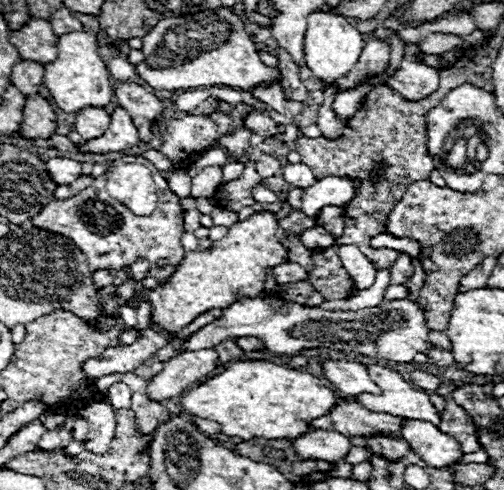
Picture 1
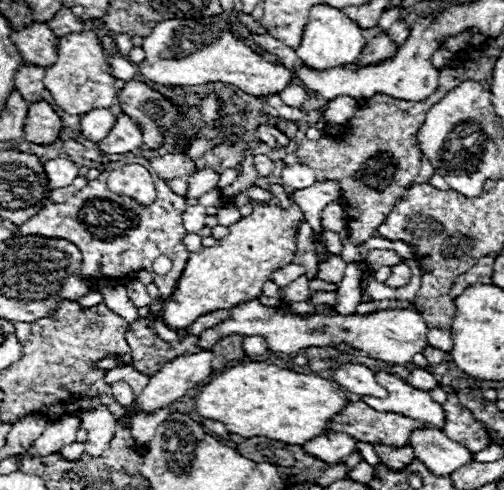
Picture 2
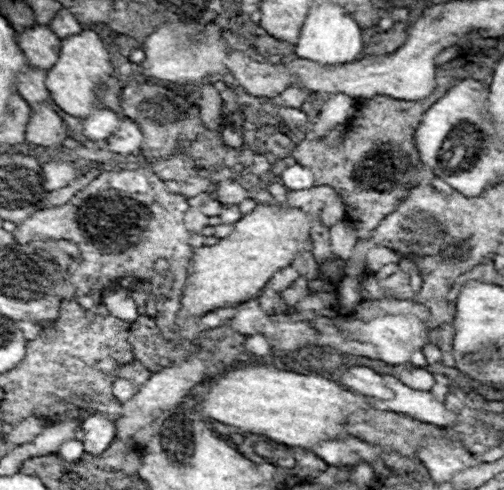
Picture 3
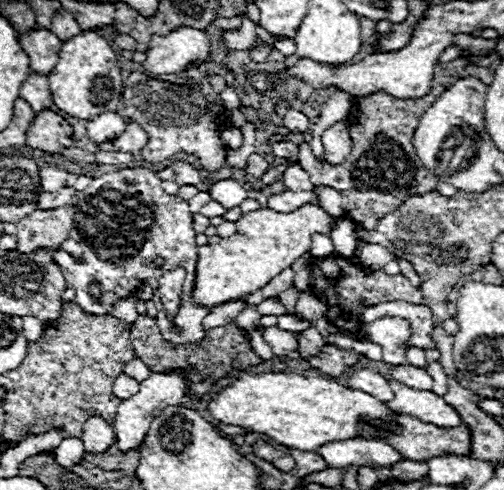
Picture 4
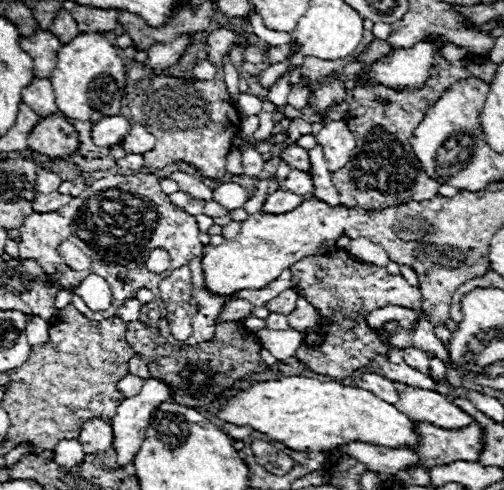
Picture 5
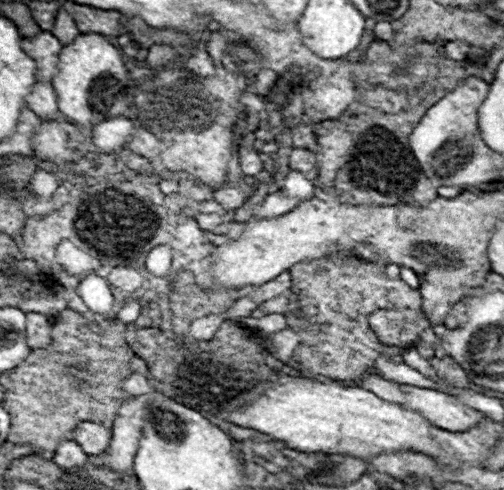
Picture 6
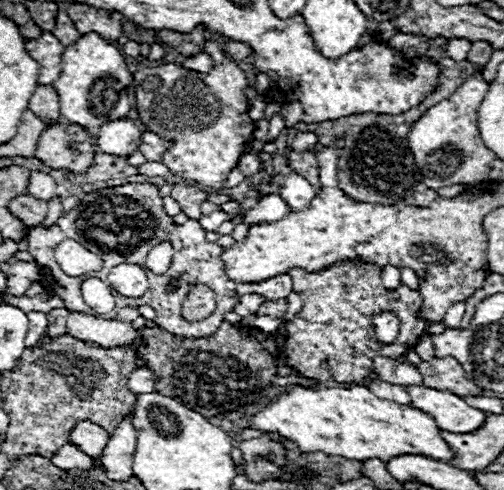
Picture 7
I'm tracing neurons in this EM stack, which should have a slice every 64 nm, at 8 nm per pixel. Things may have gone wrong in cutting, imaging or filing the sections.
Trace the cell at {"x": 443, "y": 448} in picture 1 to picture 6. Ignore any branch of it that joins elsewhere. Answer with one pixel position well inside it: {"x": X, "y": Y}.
{"x": 484, "y": 481}

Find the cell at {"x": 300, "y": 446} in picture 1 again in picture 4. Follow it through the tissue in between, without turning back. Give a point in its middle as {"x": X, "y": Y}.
{"x": 369, "y": 453}

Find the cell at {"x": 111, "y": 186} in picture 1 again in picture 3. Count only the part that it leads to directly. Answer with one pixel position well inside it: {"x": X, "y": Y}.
{"x": 134, "y": 182}

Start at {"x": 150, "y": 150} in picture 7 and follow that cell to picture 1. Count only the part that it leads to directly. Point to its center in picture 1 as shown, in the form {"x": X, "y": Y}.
{"x": 122, "y": 135}

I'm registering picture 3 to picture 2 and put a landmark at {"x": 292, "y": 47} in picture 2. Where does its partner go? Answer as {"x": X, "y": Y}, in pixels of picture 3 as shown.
{"x": 292, "y": 47}

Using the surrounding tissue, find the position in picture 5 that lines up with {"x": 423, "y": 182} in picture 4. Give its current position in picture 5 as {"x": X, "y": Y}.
{"x": 423, "y": 182}

